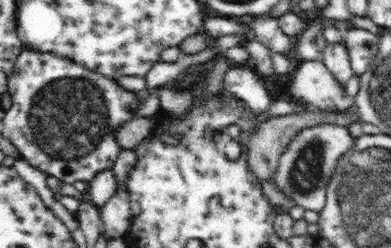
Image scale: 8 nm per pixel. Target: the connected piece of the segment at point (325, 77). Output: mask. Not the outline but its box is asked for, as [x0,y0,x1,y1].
[289,61,354,112]

